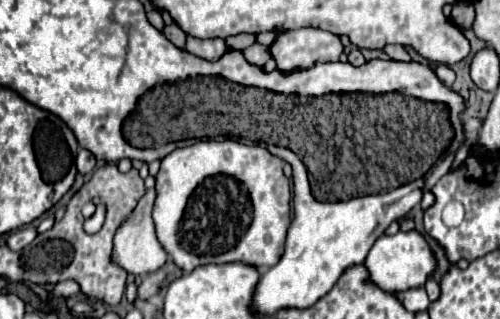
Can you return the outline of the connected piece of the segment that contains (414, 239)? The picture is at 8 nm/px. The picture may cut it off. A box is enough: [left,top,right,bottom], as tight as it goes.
[365,232,437,292]

